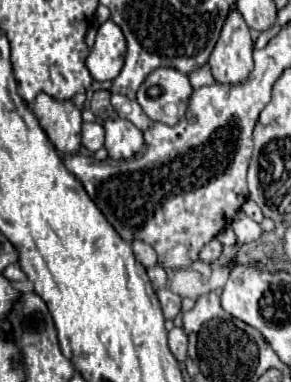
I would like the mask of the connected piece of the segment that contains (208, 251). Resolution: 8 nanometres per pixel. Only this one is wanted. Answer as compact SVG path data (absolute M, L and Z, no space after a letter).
M212 239L210 243L206 243L206 245L202 247L202 251L200 251L200 261L204 261L204 263L214 263L216 259L220 259L220 255L222 255L222 245L220 245L218 239Z

